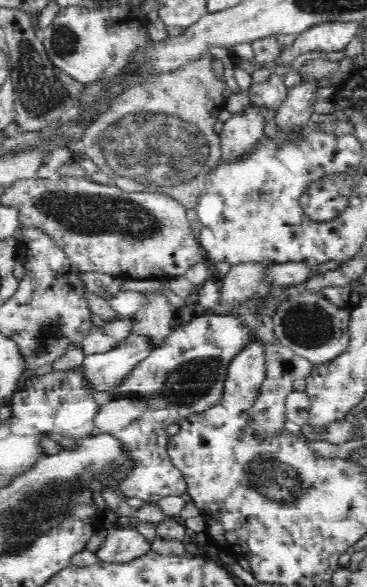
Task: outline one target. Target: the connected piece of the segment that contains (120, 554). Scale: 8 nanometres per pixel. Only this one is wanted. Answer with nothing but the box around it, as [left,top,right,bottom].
[96,523,151,563]

